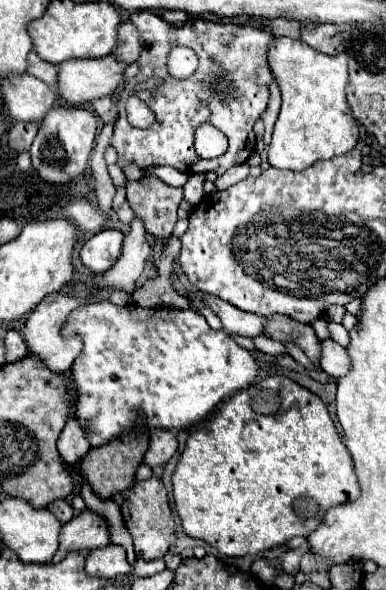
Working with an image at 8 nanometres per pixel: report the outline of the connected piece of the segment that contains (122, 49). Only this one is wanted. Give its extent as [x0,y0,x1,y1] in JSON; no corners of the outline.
[111,20,139,64]

